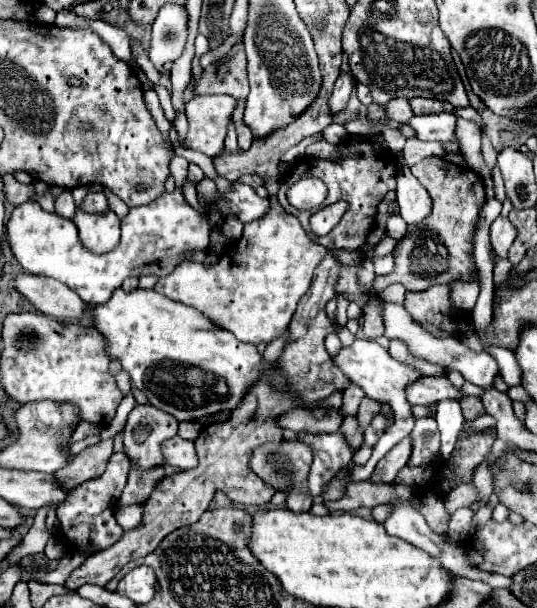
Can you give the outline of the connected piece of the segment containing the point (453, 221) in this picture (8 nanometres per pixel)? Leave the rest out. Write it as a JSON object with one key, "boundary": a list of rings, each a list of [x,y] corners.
{"boundary":[[[429,158],[411,166],[411,174],[433,196],[433,212],[425,222],[409,228],[407,236],[395,248],[395,268],[387,276],[375,276],[377,292],[399,282],[407,290],[425,290],[433,284],[451,284],[455,280],[479,280],[473,262],[473,234],[479,222],[479,212],[485,204],[483,178],[467,170],[467,176],[429,176]]]}

